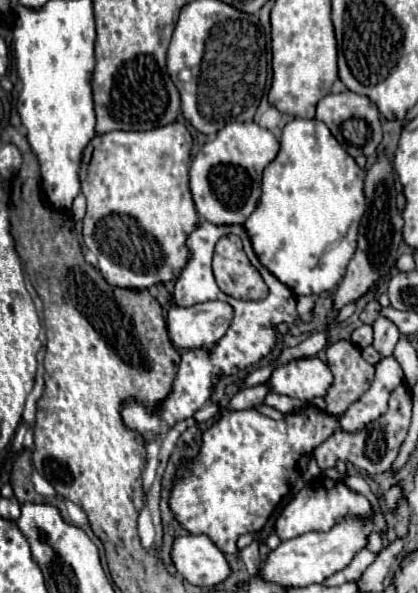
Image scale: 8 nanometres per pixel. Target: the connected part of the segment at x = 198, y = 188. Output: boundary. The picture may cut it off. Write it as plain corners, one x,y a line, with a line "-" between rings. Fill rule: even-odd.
229,123
191,163
189,185
201,219
215,225
243,225
257,209
263,169
277,157
279,139
257,123

